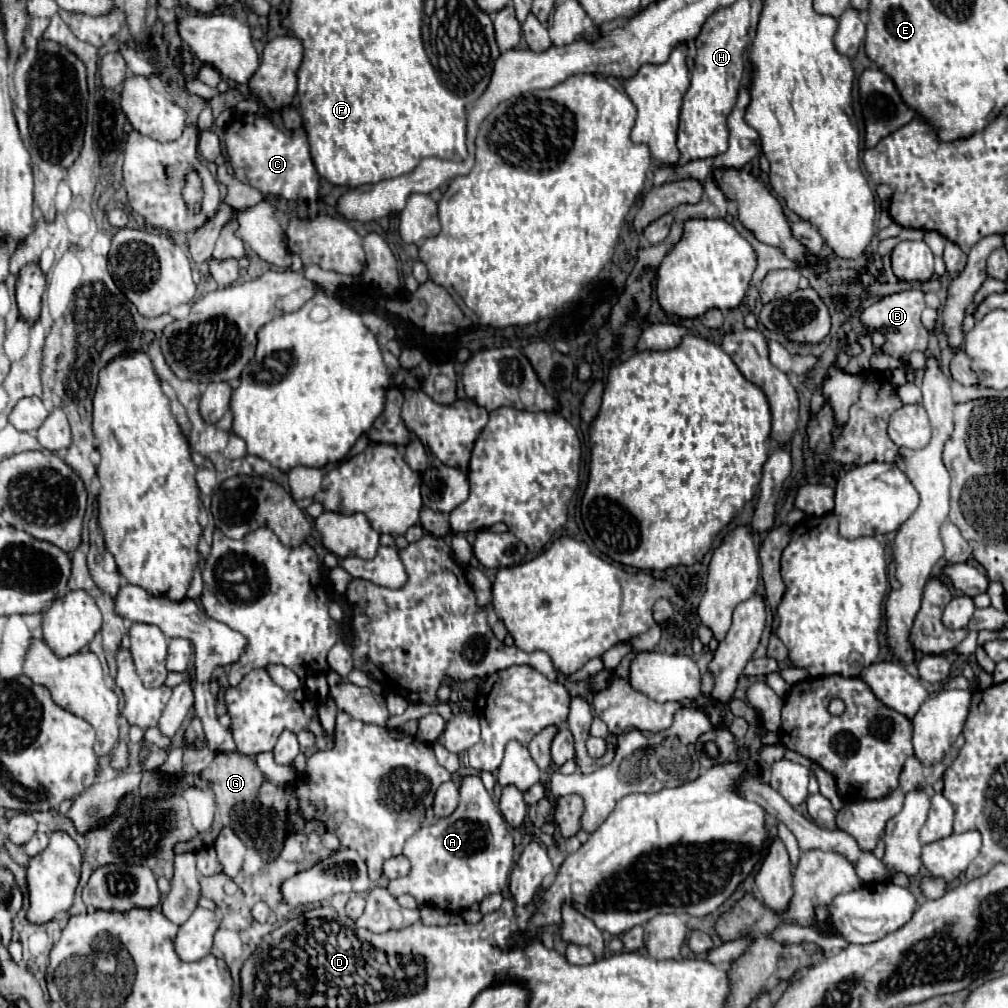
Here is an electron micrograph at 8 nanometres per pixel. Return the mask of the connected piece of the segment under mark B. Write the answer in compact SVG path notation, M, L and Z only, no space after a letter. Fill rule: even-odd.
M909 289L909 291L899 291L893 295L883 297L881 301L869 305L867 309L861 311L861 325L867 331L879 331L885 337L885 343L881 347L883 353L907 361L911 351L927 351L929 345L929 333L921 323L921 311L925 309L925 293L919 289Z

